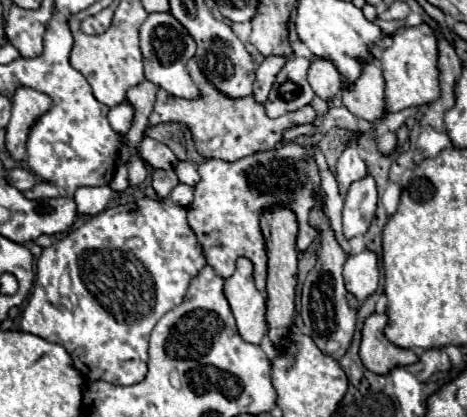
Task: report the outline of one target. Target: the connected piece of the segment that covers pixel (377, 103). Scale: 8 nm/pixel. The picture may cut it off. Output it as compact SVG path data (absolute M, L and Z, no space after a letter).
M377 62L367 64L361 78L355 82L355 90L341 90L341 102L351 114L367 122L381 120L387 112L385 108L385 80L381 66Z

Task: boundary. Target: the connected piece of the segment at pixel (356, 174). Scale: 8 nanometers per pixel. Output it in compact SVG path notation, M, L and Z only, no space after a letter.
M349 140L341 158L337 160L337 184L339 184L341 196L347 194L347 188L351 182L365 176L365 170L367 170L367 166L357 152L357 144L353 140Z

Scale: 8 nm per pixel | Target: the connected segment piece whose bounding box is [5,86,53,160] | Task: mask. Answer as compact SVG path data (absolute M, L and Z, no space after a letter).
M19 86L15 90L13 112L7 126L7 142L5 142L7 150L15 160L27 158L25 140L29 136L29 128L33 128L33 124L37 122L37 116L43 116L51 106L53 106L53 100L49 100L49 96L37 90L31 90L25 86Z

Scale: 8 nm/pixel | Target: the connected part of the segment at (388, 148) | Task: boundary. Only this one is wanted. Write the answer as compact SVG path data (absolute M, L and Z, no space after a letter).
M385 132L379 136L379 150L383 154L393 154L395 152L395 134L393 132Z

